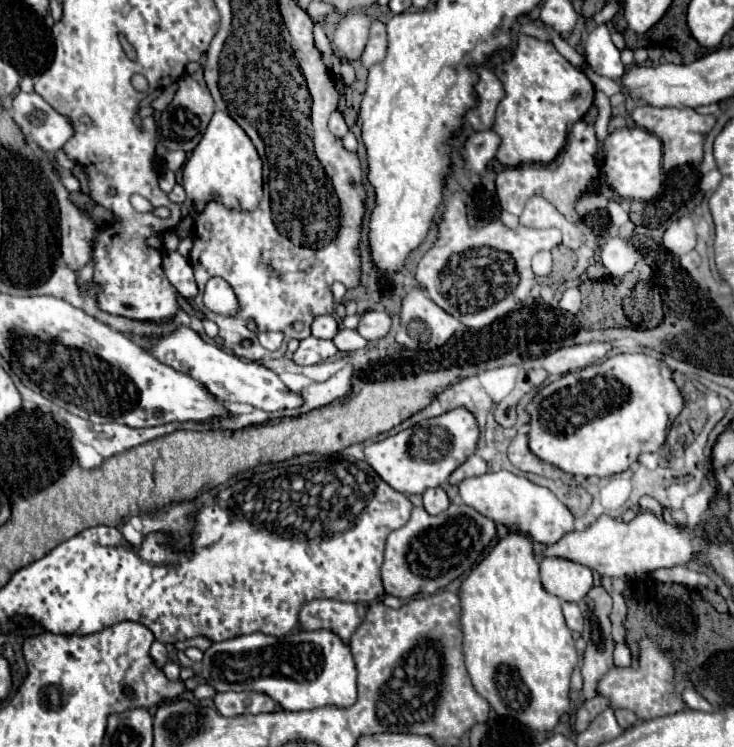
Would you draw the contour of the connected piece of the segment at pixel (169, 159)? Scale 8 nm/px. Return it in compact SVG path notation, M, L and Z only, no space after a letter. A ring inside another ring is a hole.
M177 150L177 152L169 152L169 154L165 156L165 160L163 160L163 166L165 166L167 170L179 170L179 168L183 166L185 158L187 158L187 154L181 152L181 150Z

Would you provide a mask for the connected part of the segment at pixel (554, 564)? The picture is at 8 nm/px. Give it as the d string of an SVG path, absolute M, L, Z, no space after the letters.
M543 558L539 564L543 588L565 602L579 602L593 586L593 572L581 564L561 558Z

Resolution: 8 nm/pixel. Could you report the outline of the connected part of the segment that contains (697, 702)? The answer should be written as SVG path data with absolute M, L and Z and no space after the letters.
M685 688L685 690L681 692L681 700L683 700L683 704L685 704L687 708L691 708L691 710L703 710L703 712L711 712L711 710L713 710L713 706L711 706L701 694L697 694L697 692L691 690L691 688Z

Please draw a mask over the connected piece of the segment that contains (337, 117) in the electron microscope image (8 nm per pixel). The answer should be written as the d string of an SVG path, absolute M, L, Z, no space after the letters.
M337 110L331 114L331 120L329 120L329 130L331 130L337 138L343 138L343 136L349 132L349 128L347 128L347 124L345 124L343 116L341 116Z

